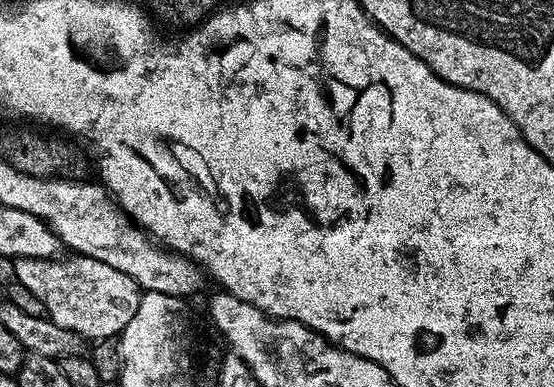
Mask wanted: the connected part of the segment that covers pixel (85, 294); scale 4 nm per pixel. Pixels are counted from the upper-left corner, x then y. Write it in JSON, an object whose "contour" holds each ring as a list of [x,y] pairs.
{"contour":[[[78,253],[70,257],[16,259],[17,277],[41,301],[46,318],[61,325],[61,329],[69,329],[85,341],[115,339],[129,325],[133,313],[137,313],[141,294],[137,281],[121,273],[121,269],[105,265],[105,261]]]}

